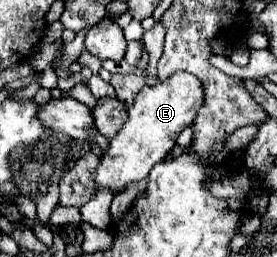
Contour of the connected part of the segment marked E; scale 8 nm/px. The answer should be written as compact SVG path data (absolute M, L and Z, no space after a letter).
M177 71L167 79L157 79L149 83L135 99L133 107L129 109L129 119L121 127L121 131L109 141L109 149L105 151L97 171L95 181L97 187L107 187L113 193L119 193L129 183L137 183L139 179L147 177L151 167L167 157L173 149L177 135L189 127L203 105L203 81L191 73Z

